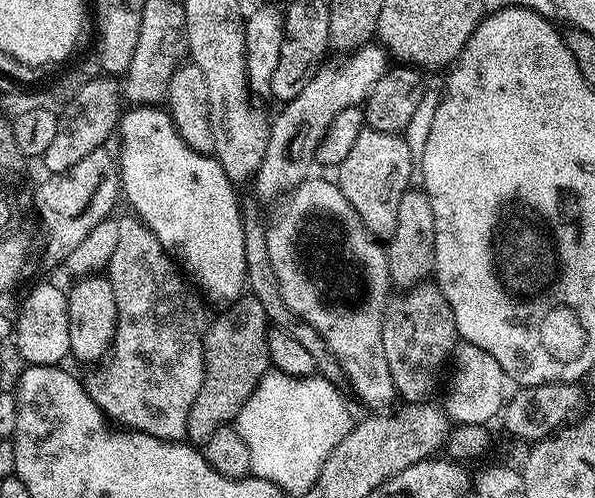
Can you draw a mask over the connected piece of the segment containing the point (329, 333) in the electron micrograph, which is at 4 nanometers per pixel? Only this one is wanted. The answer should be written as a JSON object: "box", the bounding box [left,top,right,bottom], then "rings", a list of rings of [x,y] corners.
{"box":[267,179,397,410],"rings":[[[315,179],[304,180],[278,201],[279,213],[275,221],[270,221],[267,230],[269,262],[273,262],[287,308],[317,330],[343,368],[344,377],[348,381],[351,379],[352,390],[368,404],[368,409],[379,410],[390,405],[390,400],[394,401],[397,396],[393,374],[389,374],[389,362],[385,362],[385,346],[381,346],[383,318],[389,307],[387,291],[393,288],[387,269],[387,253],[384,245],[363,225],[338,183]]]}

